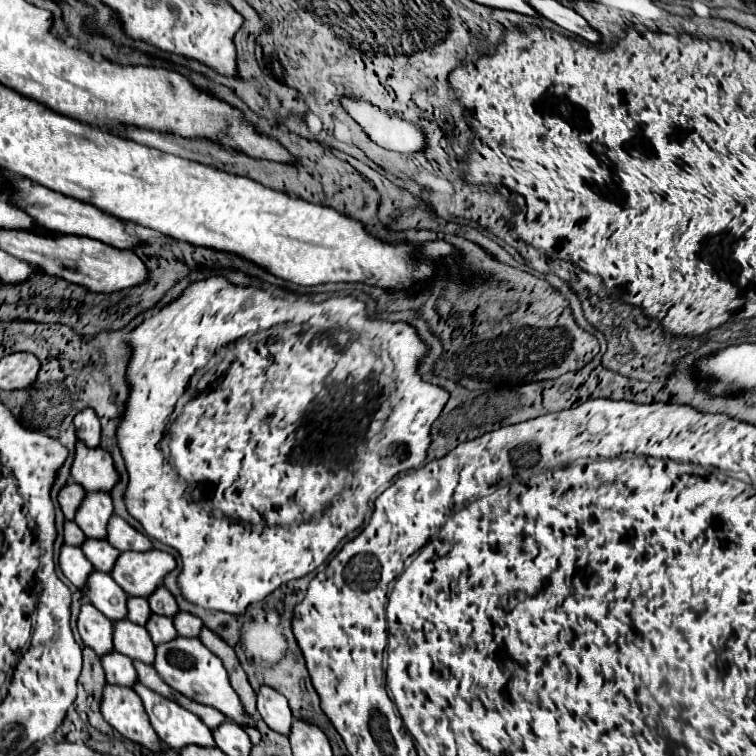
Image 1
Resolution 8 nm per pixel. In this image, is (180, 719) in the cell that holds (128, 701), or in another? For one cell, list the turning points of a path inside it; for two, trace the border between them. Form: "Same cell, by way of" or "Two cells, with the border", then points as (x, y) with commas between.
Two cells, with the border (133, 688), (142, 701), (143, 709), (146, 709), (152, 728), (162, 739), (162, 742), (167, 744), (167, 747)

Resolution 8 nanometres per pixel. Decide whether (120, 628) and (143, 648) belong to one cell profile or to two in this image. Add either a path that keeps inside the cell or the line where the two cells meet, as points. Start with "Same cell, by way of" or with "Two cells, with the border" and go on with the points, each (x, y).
Same cell, by way of (134, 632)

